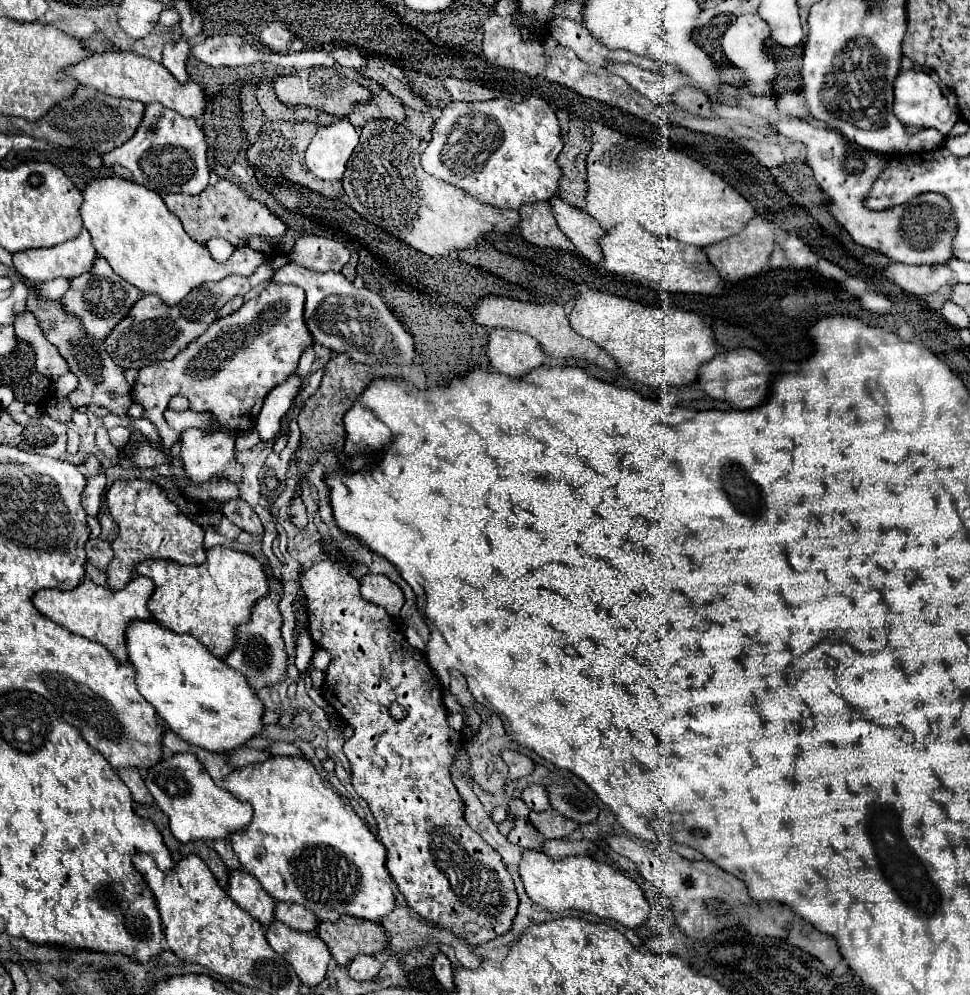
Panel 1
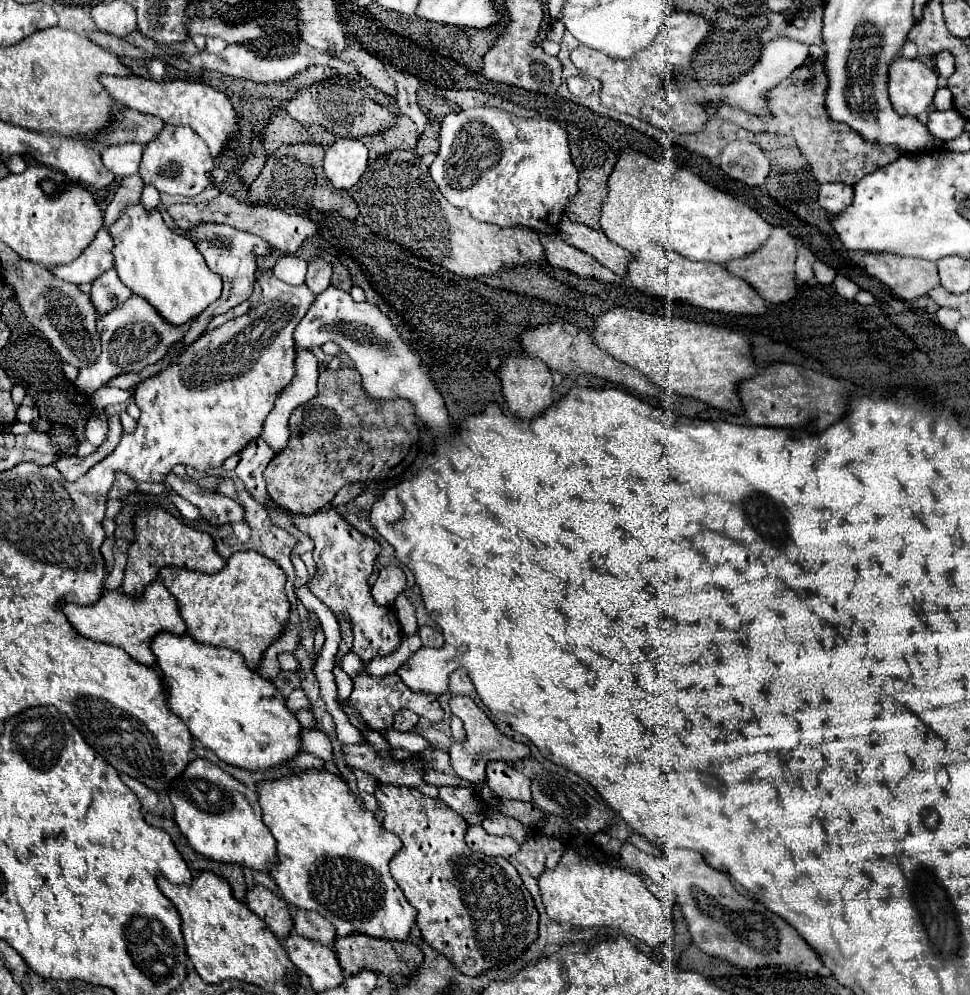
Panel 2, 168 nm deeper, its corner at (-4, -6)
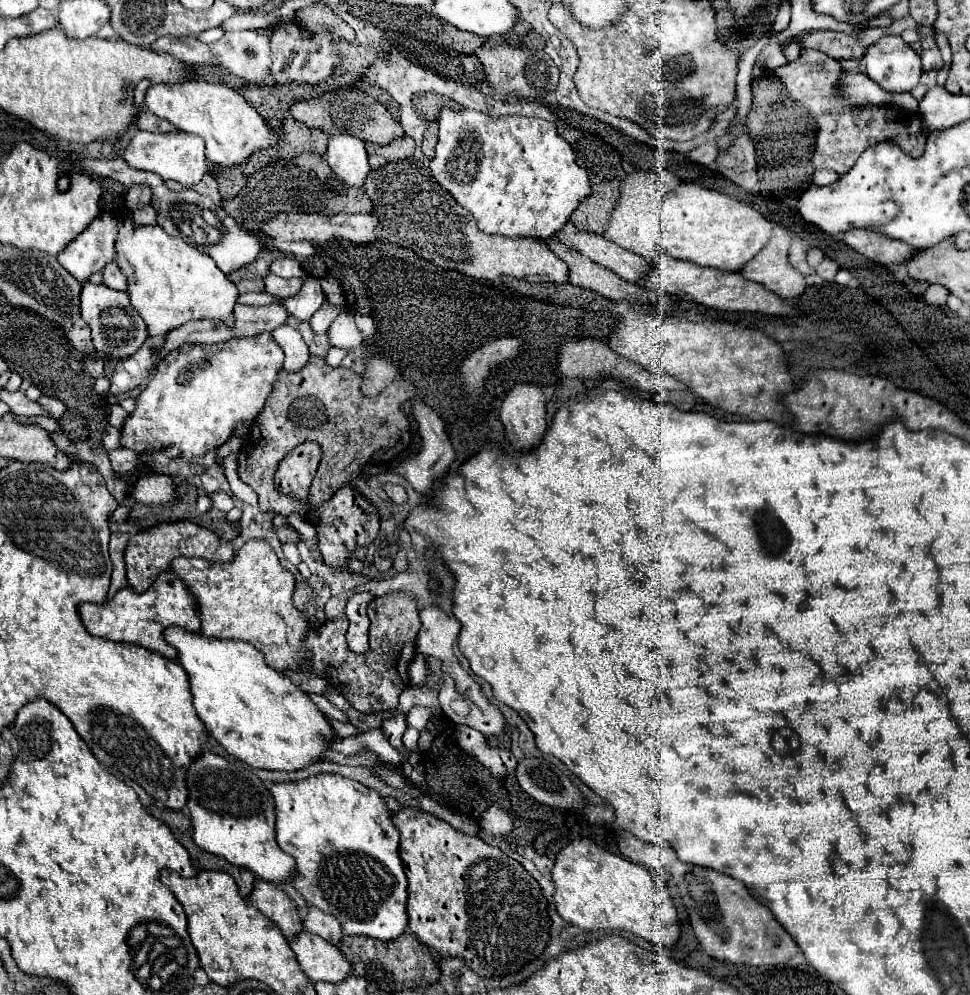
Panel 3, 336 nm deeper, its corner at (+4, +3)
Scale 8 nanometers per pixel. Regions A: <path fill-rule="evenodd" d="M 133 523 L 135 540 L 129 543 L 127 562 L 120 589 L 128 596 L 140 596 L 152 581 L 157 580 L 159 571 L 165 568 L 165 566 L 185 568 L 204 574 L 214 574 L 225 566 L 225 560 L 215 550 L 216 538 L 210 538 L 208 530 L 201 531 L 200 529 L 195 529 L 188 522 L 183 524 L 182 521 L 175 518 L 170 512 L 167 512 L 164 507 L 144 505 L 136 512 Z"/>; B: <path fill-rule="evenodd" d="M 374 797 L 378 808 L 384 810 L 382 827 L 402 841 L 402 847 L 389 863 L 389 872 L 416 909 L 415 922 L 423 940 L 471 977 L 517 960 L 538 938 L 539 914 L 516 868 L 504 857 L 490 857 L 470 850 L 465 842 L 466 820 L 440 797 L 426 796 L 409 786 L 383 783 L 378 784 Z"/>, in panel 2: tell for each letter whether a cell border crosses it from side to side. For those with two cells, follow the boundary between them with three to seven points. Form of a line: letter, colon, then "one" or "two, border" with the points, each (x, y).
A: one
B: one

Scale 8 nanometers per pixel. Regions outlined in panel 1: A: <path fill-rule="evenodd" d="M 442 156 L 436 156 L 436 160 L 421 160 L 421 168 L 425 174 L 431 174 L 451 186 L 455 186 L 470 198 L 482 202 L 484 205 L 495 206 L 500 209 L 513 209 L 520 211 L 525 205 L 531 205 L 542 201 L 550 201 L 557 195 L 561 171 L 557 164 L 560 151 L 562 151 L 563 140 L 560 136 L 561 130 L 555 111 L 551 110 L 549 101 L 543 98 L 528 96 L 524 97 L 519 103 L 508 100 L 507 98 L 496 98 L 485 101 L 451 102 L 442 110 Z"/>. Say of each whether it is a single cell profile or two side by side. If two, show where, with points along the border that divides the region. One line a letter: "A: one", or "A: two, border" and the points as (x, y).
A: one

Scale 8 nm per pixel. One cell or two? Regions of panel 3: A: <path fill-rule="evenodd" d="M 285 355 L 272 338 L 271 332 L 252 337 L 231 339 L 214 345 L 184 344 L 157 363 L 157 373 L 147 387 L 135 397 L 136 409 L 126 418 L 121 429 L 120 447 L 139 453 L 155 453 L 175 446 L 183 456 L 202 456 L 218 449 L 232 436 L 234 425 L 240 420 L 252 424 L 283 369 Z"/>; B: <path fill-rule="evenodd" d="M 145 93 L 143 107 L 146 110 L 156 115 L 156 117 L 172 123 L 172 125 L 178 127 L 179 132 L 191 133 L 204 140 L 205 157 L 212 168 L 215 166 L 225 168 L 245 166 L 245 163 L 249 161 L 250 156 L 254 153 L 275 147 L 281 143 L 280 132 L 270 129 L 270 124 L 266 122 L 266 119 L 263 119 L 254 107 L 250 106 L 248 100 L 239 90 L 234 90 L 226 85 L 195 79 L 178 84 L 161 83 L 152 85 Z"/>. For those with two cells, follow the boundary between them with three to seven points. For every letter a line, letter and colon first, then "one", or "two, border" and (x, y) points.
A: one
B: one

